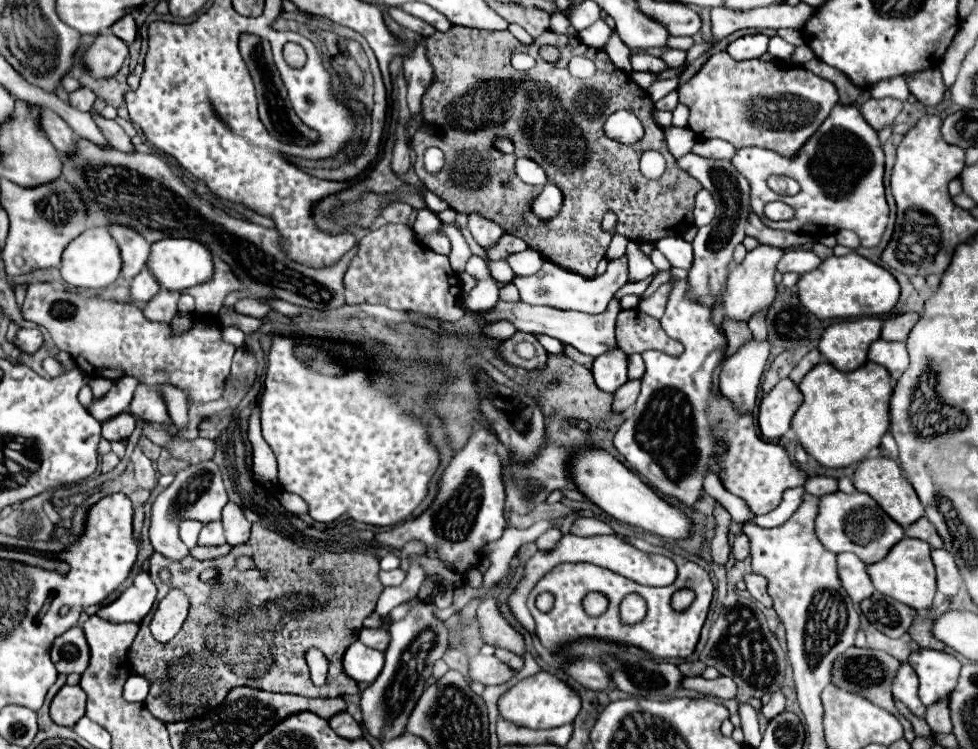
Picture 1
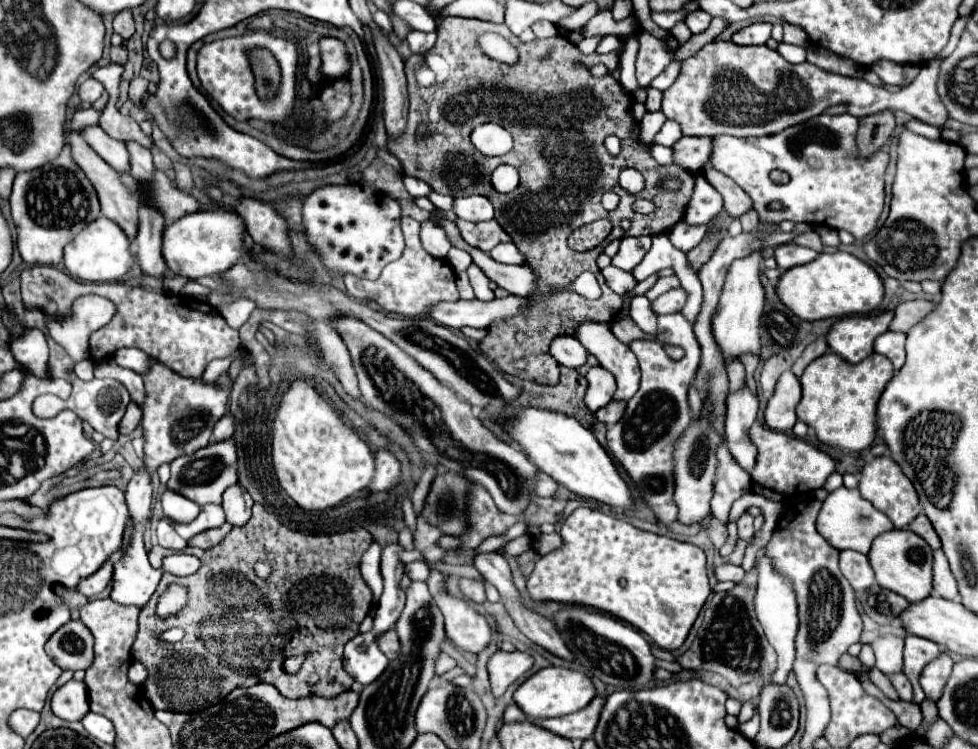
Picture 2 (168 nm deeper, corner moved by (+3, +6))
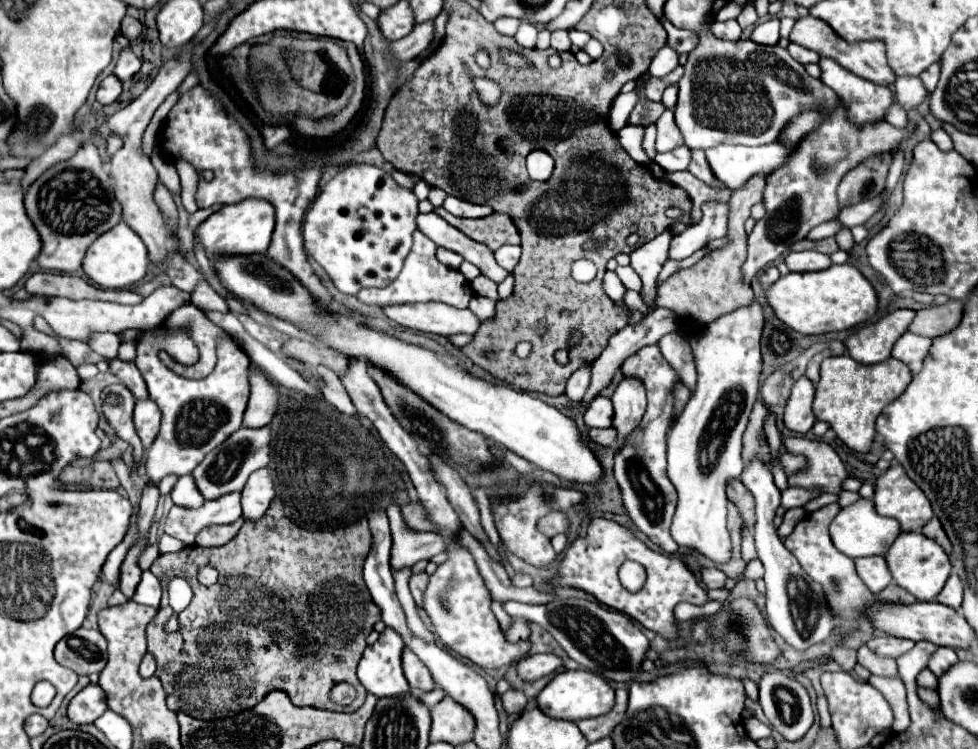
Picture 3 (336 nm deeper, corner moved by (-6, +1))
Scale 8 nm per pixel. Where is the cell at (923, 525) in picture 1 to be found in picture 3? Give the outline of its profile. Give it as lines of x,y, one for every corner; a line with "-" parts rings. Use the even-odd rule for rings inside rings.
932,517
932,519
924,525
922,533
924,533
926,537
934,539
946,553
952,553
952,545
950,545
950,541
948,541
948,537
946,537
946,533
944,533
940,521
938,521
938,517

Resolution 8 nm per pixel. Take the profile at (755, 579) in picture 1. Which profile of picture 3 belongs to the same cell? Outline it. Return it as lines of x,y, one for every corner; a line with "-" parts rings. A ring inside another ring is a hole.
702,567
700,569
700,575
702,575
702,581
708,589
720,589
726,581
726,575
720,571
720,569
708,569
708,567

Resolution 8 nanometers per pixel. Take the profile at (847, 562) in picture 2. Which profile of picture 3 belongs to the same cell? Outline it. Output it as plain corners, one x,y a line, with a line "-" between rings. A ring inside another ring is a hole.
882,555
878,557
858,557
854,559
856,571
862,577
862,581
868,585
868,589
876,595
880,593
886,585
892,583
890,569
886,565
886,559

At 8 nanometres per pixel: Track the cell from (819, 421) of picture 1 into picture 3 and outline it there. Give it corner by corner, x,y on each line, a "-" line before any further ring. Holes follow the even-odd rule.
850,355
828,357
820,367
820,381
816,385
814,413
818,421
830,423
836,435
856,453
868,453
874,439
874,423
880,411
896,397
904,393
912,373
908,365
898,359
886,359
876,365
860,365

